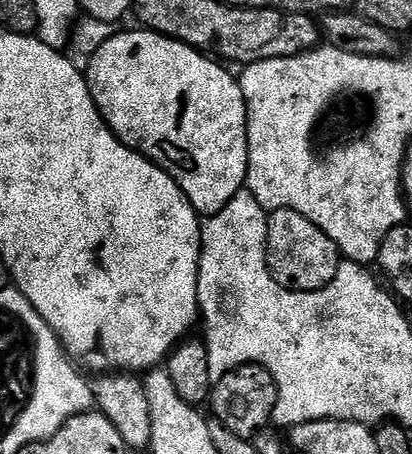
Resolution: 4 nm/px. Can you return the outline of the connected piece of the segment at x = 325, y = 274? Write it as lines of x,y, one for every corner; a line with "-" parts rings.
272,210
268,214
268,240
266,255
270,275
284,288
312,294
323,290
336,276
344,259
338,252
338,246
324,230
316,228
308,216
291,210

